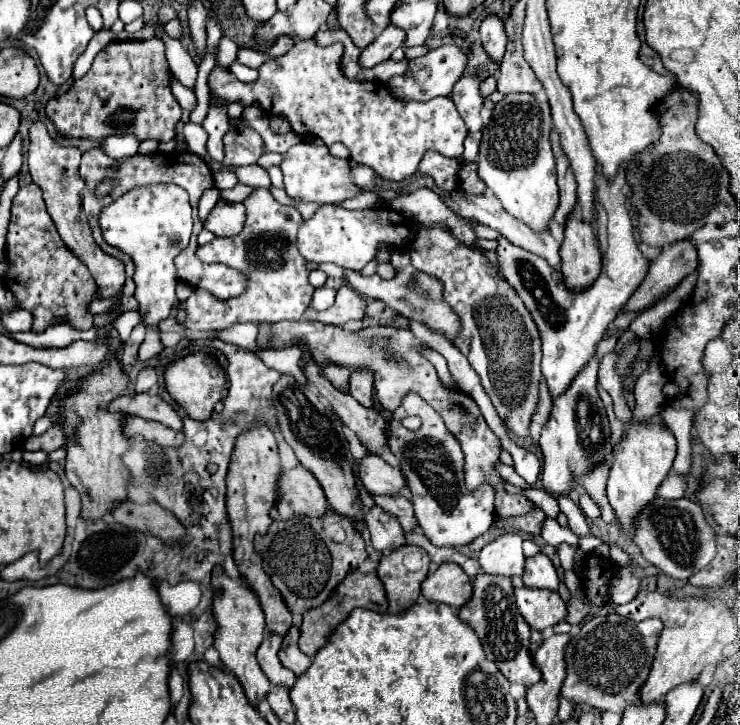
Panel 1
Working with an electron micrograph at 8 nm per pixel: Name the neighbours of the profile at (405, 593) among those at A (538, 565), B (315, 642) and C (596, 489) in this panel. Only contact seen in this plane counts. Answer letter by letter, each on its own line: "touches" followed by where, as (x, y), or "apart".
A: apart
B: touches (384, 590)
C: apart

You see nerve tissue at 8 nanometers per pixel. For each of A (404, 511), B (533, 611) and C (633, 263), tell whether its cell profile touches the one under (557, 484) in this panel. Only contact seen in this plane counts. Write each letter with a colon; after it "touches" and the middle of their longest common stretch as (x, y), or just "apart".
A: apart
B: apart
C: touches (582, 368)

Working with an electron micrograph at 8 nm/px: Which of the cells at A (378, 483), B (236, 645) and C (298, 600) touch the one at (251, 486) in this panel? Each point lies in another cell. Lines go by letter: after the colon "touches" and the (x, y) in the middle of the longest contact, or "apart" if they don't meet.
A: apart
B: touches (256, 599)
C: touches (266, 572)

